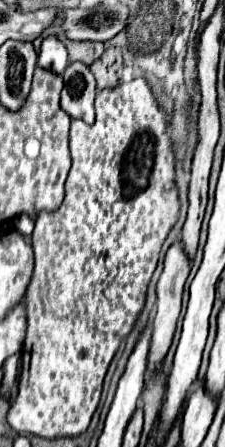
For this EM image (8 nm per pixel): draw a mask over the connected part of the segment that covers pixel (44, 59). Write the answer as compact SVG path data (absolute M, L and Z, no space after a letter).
M55 34L45 38L41 42L41 48L39 48L37 66L63 74L67 64L69 64L69 60L67 60L67 48L65 48L65 44Z

